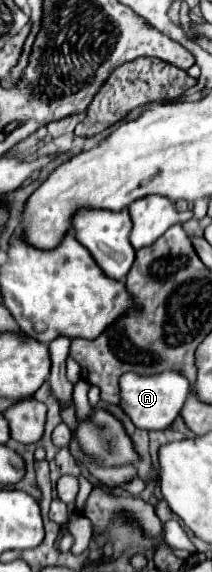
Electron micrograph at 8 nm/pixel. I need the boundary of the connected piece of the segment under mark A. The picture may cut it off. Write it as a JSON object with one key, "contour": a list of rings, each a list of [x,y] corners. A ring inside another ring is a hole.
{"contour":[[[125,372],[119,376],[119,392],[121,392],[119,406],[125,410],[125,414],[131,418],[131,422],[137,428],[165,430],[179,416],[181,406],[185,404],[185,398],[187,398],[187,386],[189,386],[189,380],[177,372],[161,372],[153,376]]]}

